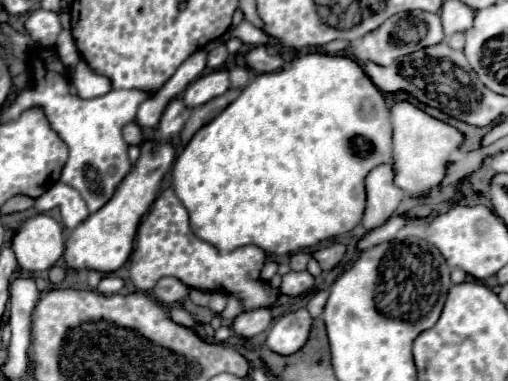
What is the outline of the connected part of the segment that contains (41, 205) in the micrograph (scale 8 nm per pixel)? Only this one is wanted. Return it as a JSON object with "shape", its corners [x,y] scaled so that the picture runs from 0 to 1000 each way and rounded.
{"shape":[[[122,475],[106,480],[83,517],[75,517],[67,543],[75,554],[98,554],[102,543],[114,543],[122,564],[122,585],[134,601],[146,601],[154,585],[161,585],[177,564],[157,507]]]}

